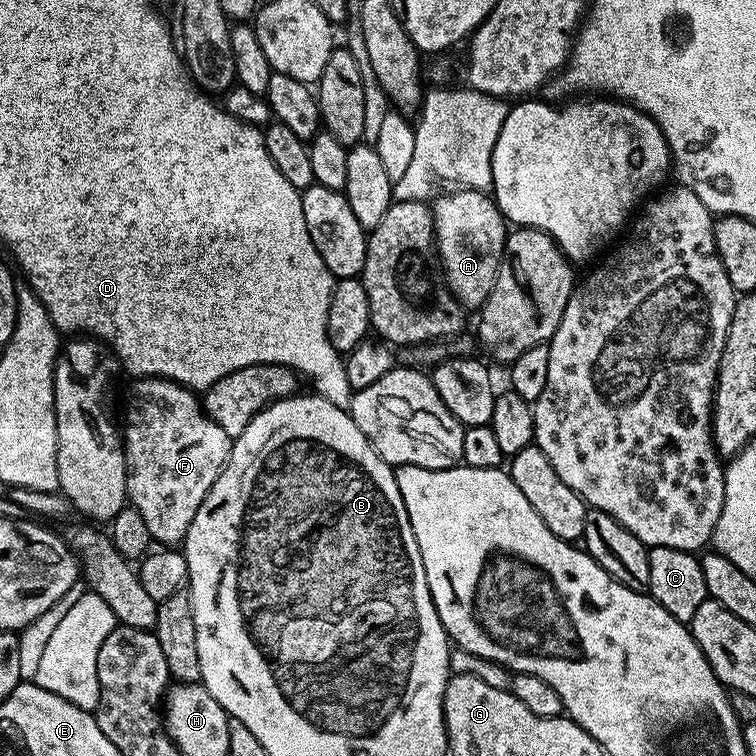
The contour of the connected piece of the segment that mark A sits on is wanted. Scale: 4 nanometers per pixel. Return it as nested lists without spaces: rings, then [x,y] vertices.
[[[461,187],[456,192],[448,192],[440,196],[436,201],[431,201],[432,229],[436,235],[434,241],[436,255],[439,259],[444,280],[448,288],[455,294],[457,300],[465,309],[479,309],[490,294],[490,290],[496,286],[496,275],[504,261],[504,242],[506,239],[506,221],[498,210],[495,199],[487,191],[475,188]]]

